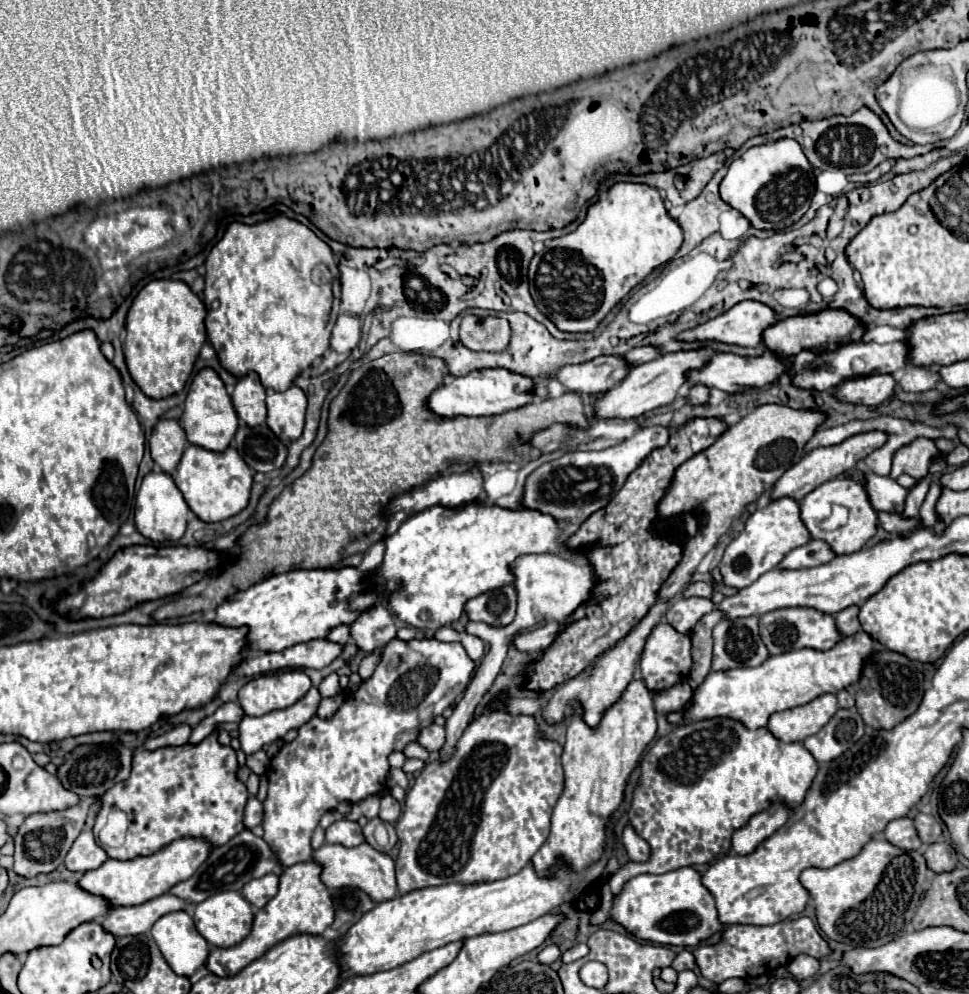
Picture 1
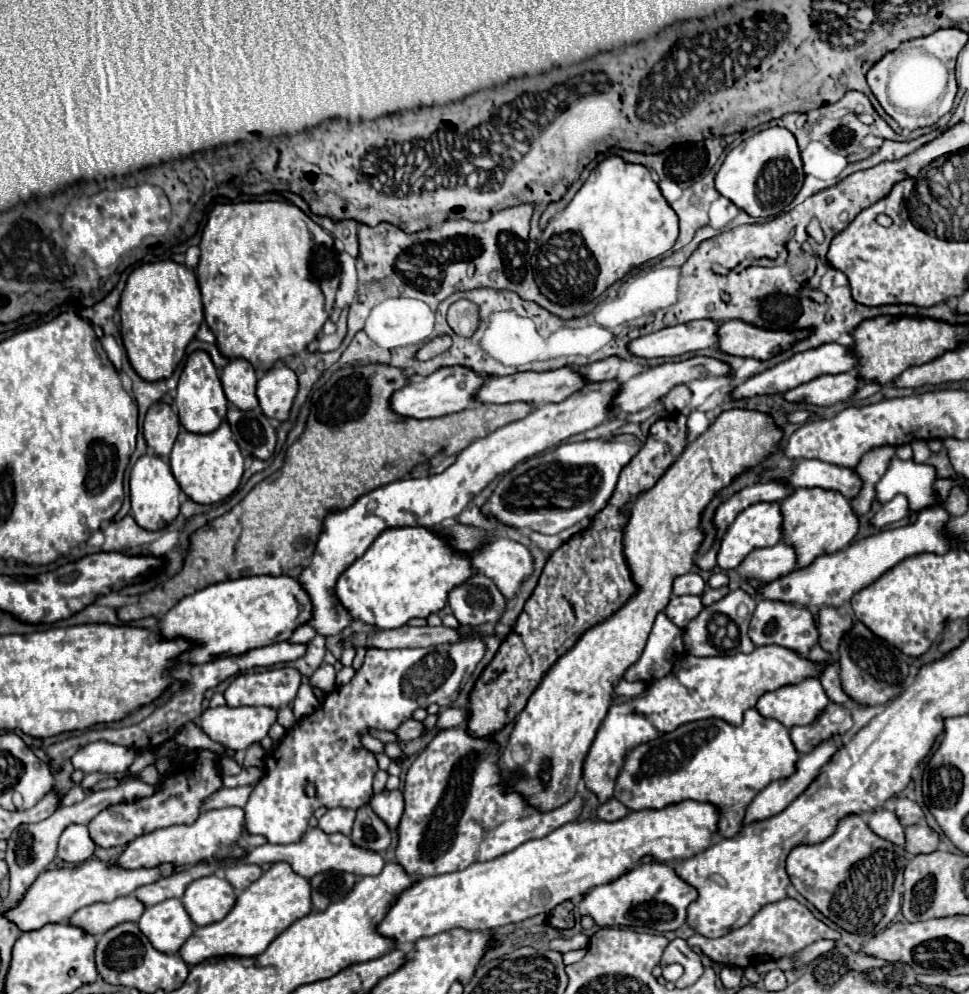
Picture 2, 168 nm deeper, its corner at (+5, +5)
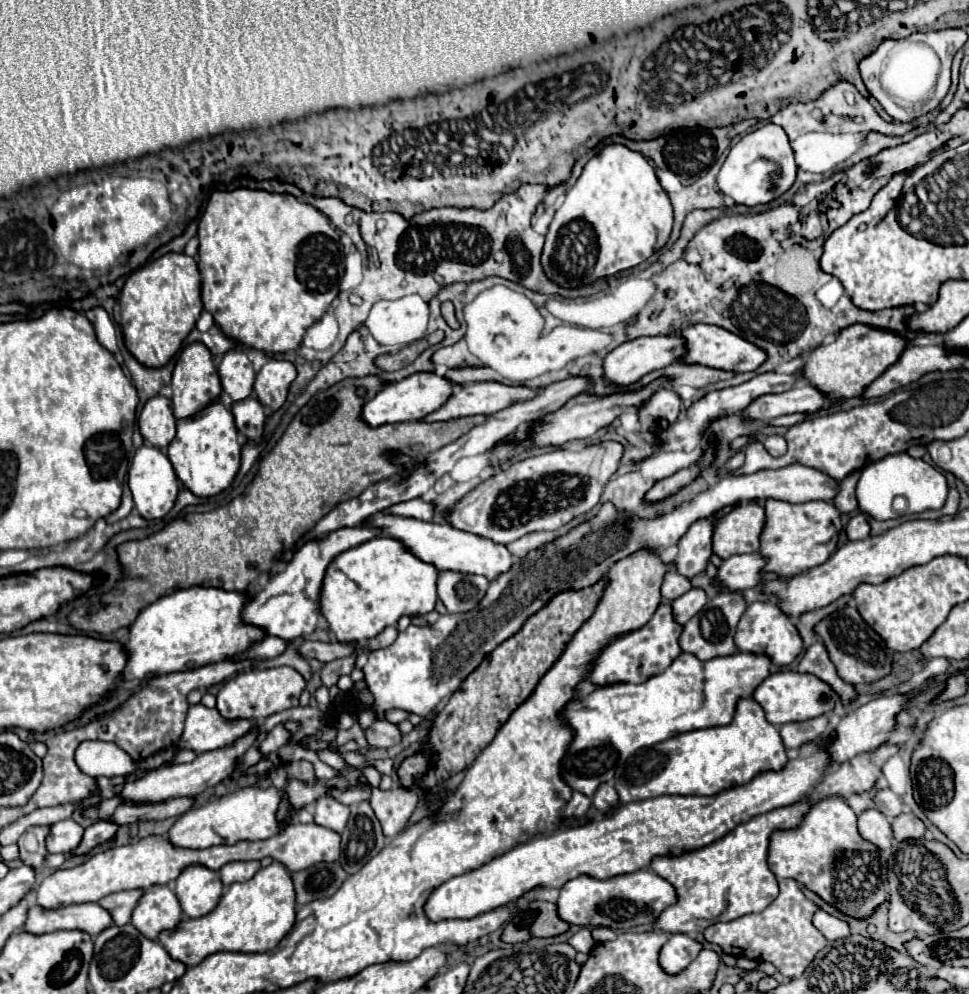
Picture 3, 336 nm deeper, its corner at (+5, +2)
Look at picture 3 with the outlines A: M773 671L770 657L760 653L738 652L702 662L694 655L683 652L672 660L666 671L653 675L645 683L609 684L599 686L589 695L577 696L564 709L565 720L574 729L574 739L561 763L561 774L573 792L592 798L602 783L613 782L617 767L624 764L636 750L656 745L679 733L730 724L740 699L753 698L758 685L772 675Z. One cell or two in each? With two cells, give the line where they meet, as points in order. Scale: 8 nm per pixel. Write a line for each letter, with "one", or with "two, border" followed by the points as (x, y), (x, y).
A: one

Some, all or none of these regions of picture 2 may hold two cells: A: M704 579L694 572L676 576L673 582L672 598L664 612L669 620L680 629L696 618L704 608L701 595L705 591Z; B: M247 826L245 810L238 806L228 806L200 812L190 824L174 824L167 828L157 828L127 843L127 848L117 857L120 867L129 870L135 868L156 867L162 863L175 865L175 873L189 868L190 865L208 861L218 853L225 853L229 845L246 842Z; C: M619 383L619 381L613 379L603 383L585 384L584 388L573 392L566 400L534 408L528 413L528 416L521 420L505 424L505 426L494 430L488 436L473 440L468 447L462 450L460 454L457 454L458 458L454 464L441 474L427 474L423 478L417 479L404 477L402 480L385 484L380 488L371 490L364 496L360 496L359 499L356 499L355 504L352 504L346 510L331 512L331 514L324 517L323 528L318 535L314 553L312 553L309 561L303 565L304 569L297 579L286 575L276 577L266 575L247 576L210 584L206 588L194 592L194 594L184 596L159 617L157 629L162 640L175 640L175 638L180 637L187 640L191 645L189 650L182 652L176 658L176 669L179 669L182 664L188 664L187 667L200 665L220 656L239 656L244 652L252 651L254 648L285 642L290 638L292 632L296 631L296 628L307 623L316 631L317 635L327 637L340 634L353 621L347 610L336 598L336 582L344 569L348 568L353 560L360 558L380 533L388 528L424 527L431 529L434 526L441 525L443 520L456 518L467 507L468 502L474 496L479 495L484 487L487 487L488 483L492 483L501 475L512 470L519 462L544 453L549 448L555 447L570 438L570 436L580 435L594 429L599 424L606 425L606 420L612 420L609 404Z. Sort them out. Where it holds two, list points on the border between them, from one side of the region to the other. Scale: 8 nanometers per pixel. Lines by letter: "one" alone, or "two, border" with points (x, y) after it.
A: two, border (673, 595), (692, 593), (700, 596)
B: one
C: two, border (297, 579), (297, 582), (307, 593), (310, 600), (311, 615), (308, 622)

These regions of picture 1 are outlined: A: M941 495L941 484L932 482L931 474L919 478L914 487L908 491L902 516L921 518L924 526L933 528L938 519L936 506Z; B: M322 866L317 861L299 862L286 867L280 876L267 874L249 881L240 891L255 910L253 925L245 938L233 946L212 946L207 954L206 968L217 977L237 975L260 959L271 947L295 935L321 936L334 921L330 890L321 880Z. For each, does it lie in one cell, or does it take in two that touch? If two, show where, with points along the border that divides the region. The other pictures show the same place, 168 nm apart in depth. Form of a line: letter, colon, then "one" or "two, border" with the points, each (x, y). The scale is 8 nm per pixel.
A: two, border (932, 482), (919, 507), (918, 517)
B: two, border (280, 876), (277, 881), (277, 891), (261, 908), (255, 911)

